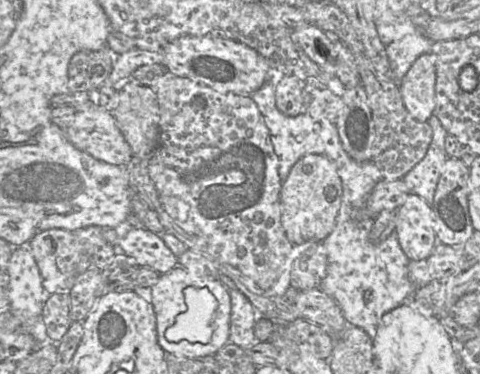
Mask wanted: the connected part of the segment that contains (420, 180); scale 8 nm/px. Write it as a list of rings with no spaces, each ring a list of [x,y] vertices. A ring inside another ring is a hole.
[[[432,115],[428,123],[432,129],[432,141],[423,159],[402,177],[411,193],[415,193],[432,205],[434,193],[443,166],[448,158],[445,151],[447,131],[436,115]]]

